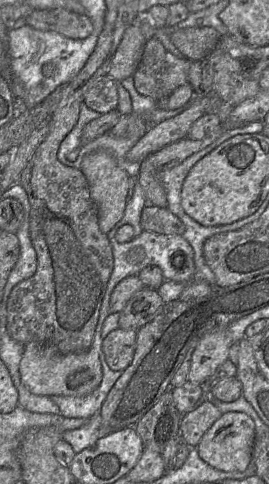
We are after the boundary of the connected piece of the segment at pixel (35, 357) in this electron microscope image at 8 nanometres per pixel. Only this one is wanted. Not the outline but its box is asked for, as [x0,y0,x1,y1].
[19,342,102,397]

